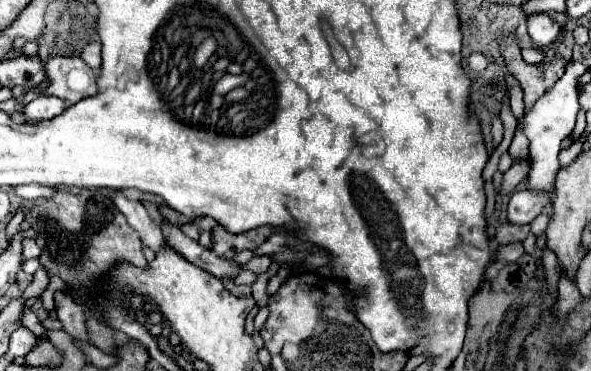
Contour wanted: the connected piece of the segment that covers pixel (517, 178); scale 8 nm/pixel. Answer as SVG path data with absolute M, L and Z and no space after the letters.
M529 160L515 162L505 174L503 174L503 184L501 184L501 194L509 194L515 190L515 186L527 176L529 172Z

